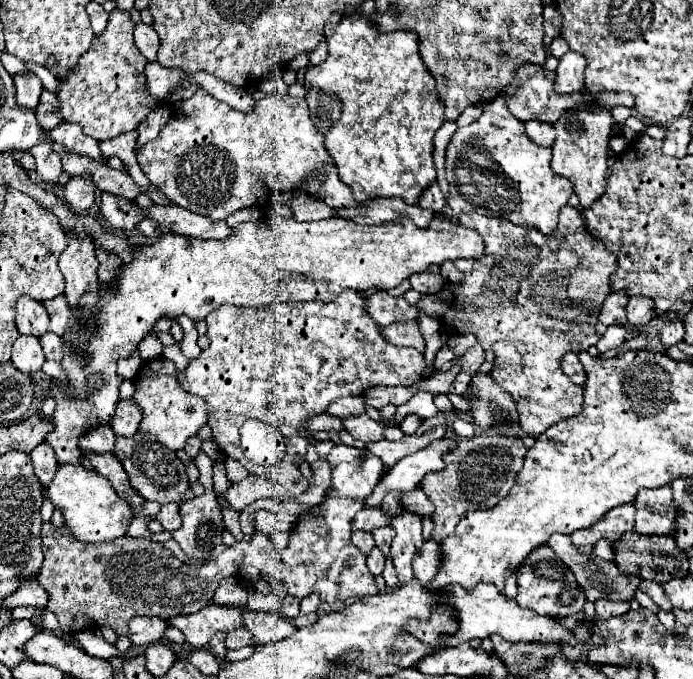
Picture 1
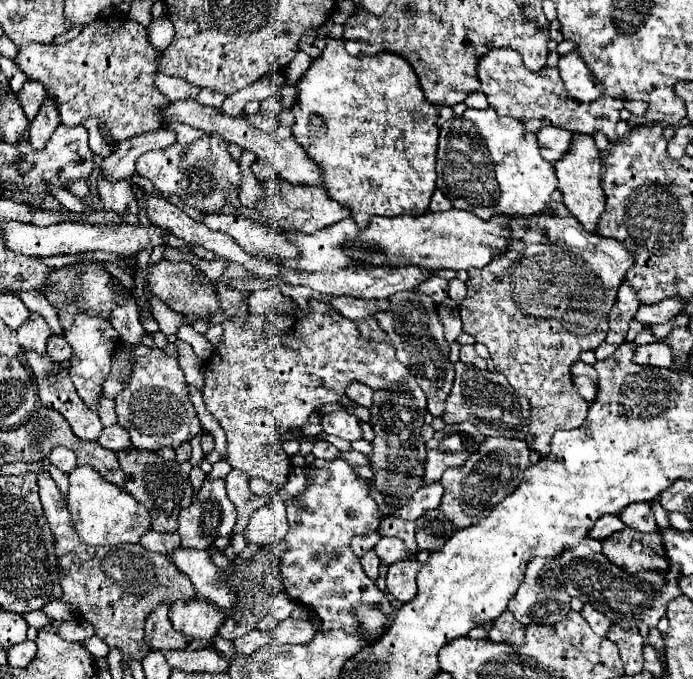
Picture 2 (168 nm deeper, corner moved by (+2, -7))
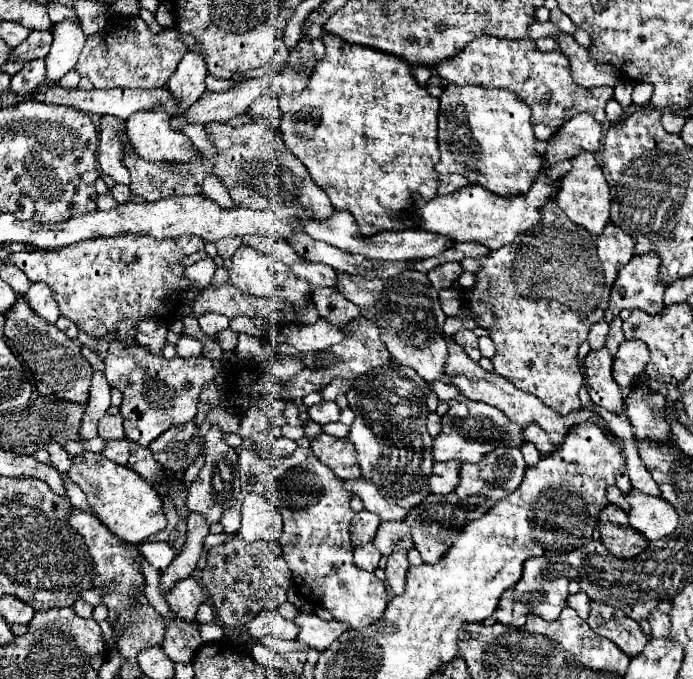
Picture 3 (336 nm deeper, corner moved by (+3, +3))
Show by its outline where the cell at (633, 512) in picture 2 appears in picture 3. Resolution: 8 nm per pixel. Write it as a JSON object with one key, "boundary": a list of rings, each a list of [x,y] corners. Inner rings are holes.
{"boundary":[[[608,486],[606,494],[608,494],[608,500],[610,500],[612,504],[616,504],[616,506],[620,506],[624,512],[628,512],[628,502],[624,500],[624,494],[622,494],[616,486]]]}

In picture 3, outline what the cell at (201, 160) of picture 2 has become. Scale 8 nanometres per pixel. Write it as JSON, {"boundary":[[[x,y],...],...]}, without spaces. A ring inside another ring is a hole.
{"boundary":[[[136,112],[128,118],[126,130],[134,152],[148,162],[190,162],[200,154],[190,138],[170,130],[164,112]]]}

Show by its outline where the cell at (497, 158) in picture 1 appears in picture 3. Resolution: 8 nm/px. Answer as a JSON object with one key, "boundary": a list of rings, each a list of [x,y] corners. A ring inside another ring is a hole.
{"boundary":[[[448,84],[440,98],[438,146],[438,174],[460,174],[468,184],[480,184],[500,196],[526,194],[544,168],[544,156],[530,124],[530,106],[504,88]]]}

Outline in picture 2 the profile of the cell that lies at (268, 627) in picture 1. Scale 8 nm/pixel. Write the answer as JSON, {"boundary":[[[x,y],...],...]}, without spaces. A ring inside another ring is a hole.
{"boundary":[[[287,618],[273,628],[273,636],[277,644],[309,644],[321,628],[311,624],[309,620],[293,620]]]}

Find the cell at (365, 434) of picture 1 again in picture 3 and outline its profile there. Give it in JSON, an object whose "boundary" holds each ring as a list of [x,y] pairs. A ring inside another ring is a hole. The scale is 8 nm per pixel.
{"boundary":[[[322,402],[316,404],[312,408],[308,408],[308,416],[318,422],[318,424],[328,424],[328,422],[338,422],[340,420],[340,408],[336,406],[336,402]]]}

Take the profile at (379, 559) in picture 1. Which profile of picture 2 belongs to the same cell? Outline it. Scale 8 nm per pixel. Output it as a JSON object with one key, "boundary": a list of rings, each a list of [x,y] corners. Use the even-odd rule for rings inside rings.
{"boundary":[[[369,550],[363,558],[361,558],[361,566],[363,566],[363,570],[365,570],[365,574],[371,578],[371,580],[377,580],[377,576],[379,576],[379,556],[373,552],[373,550]]]}

